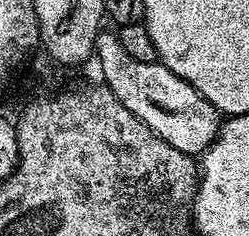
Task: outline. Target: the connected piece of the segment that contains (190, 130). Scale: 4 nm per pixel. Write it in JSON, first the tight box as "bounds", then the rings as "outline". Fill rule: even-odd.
{"bounds":[94,33,221,156],"outline":[[[100,33],[95,42],[94,57],[99,58],[99,70],[103,73],[102,85],[108,86],[153,133],[161,136],[165,144],[173,144],[177,152],[185,152],[192,156],[202,155],[215,143],[215,137],[219,134],[221,115],[197,88],[193,88],[181,76],[177,76],[168,66],[162,62],[146,62],[145,60],[133,60],[125,48],[121,48],[121,40],[118,33]]]}

